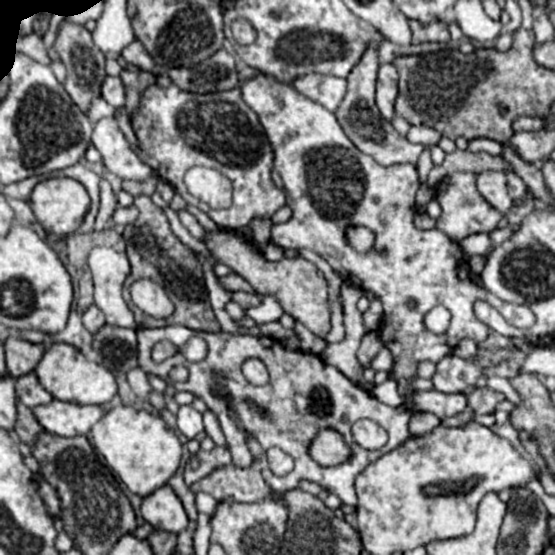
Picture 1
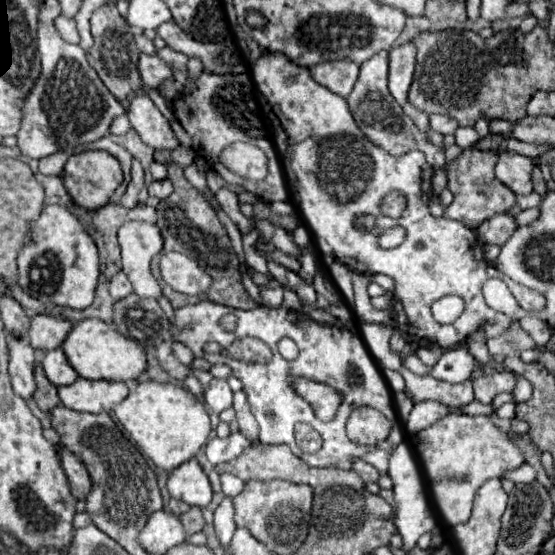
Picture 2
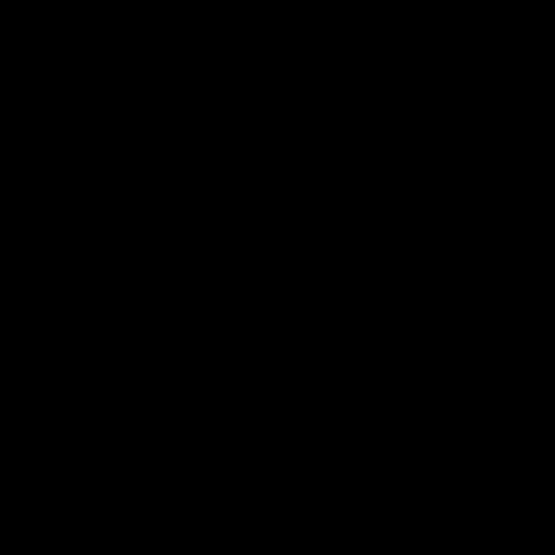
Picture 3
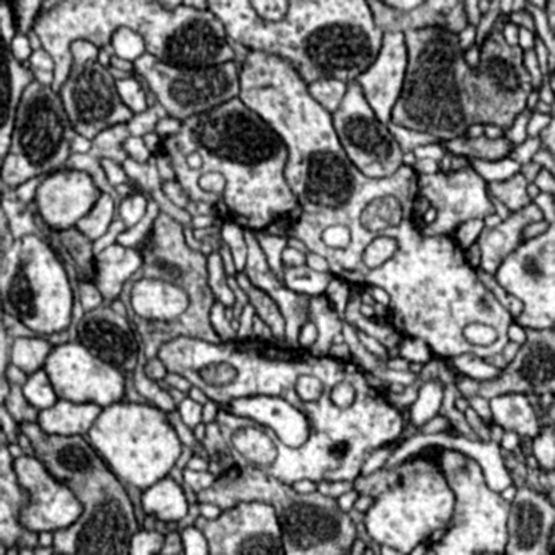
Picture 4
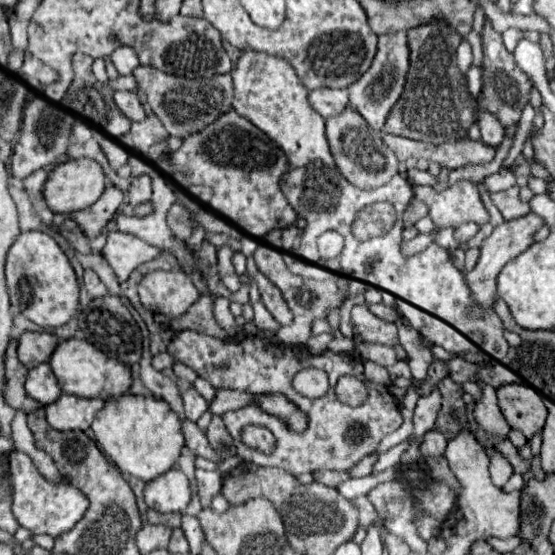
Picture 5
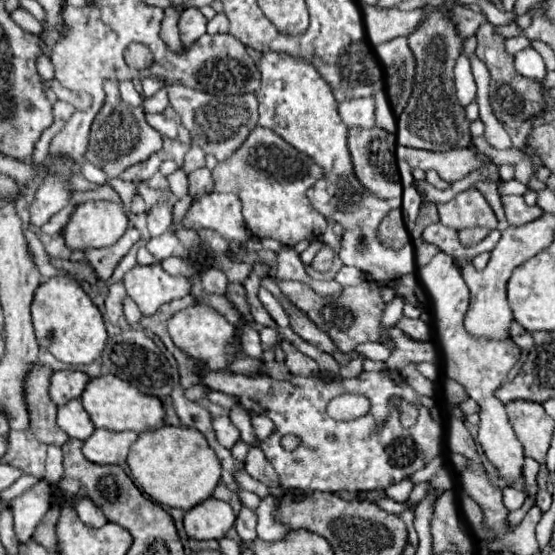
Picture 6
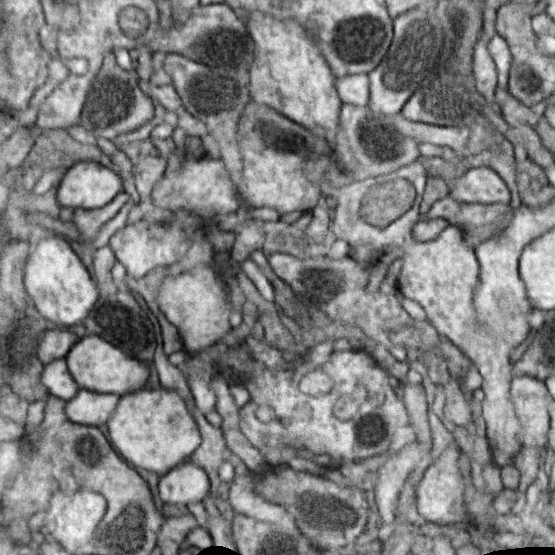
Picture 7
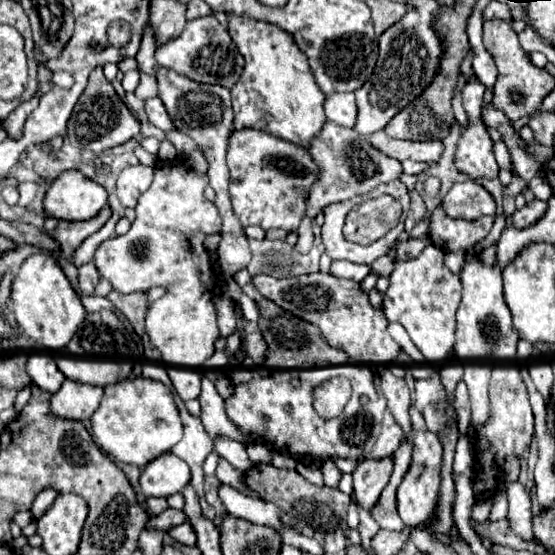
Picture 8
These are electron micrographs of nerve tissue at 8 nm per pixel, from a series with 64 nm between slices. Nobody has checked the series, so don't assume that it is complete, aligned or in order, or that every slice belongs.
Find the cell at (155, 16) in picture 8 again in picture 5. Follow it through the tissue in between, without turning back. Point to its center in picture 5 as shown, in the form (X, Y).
(169, 4)

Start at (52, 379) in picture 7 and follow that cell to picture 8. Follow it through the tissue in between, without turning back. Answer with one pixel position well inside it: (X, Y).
(42, 368)

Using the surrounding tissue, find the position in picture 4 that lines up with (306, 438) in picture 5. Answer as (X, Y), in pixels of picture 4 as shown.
(302, 445)

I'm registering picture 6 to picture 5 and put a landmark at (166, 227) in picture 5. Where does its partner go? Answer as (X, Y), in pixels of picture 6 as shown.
(187, 264)

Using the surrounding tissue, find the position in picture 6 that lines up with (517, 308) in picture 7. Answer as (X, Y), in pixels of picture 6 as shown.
(507, 331)

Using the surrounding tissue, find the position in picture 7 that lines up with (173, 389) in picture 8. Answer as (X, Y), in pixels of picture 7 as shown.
(190, 396)

